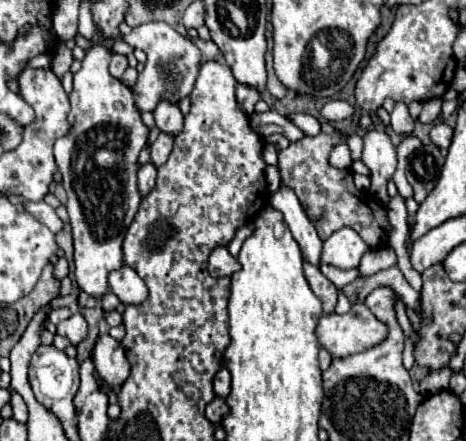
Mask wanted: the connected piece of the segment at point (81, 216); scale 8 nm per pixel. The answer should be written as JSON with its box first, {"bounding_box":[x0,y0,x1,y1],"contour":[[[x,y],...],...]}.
{"bounding_box":[54,29,148,299],"contour":[[[96,29],[94,37],[90,39],[90,49],[86,51],[86,57],[82,59],[82,69],[74,75],[74,89],[70,93],[70,133],[54,143],[54,157],[56,165],[62,173],[62,185],[68,193],[66,209],[70,215],[72,235],[74,235],[74,275],[78,287],[96,297],[102,299],[108,291],[108,273],[124,265],[122,257],[122,241],[124,235],[140,207],[140,193],[136,185],[138,175],[138,153],[148,141],[148,127],[142,123],[138,109],[134,107],[132,91],[120,81],[114,79],[108,73],[108,63],[112,51],[104,47],[104,35]]]}

